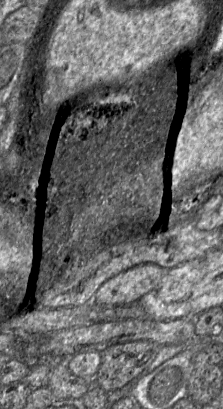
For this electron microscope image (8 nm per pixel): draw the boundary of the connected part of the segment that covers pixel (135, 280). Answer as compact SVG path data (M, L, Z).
M146 263L129 268L104 282L96 291L93 302L102 305L128 305L138 302L161 281L166 270Z

